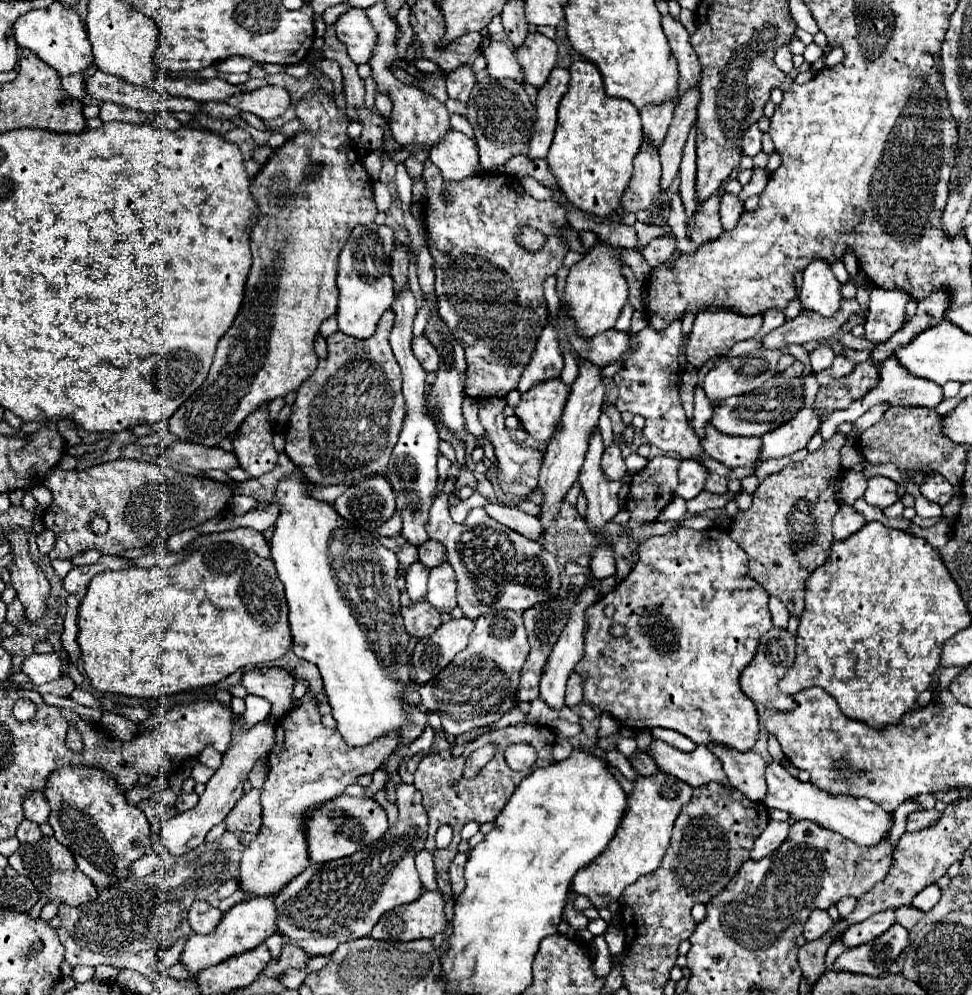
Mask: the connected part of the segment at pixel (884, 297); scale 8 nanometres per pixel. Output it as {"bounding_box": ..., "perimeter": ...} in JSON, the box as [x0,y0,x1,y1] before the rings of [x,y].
{"bounding_box":[864,290,910,344],"perimeter":[[[870,290],[864,338],[872,344],[886,342],[904,326],[904,310],[910,296],[902,290]]]}

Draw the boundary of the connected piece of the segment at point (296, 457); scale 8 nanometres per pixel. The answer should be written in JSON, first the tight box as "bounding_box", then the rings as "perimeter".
{"bounding_box":[286,310,406,486],"perimeter":[[[386,310],[386,314],[382,314],[378,326],[376,326],[376,334],[366,340],[366,342],[358,342],[354,338],[346,338],[344,334],[332,334],[326,342],[328,342],[328,358],[326,360],[320,360],[318,362],[318,368],[316,372],[296,390],[296,400],[294,400],[294,410],[290,414],[290,420],[286,424],[286,456],[304,472],[306,480],[314,486],[334,486],[334,484],[348,484],[348,486],[354,486],[354,484],[360,484],[362,480],[370,478],[370,476],[386,476],[386,470],[388,470],[388,460],[390,460],[390,454],[398,442],[398,434],[402,430],[402,424],[404,424],[404,416],[406,416],[406,406],[404,406],[404,396],[402,396],[402,374],[398,370],[398,362],[394,362],[394,354],[390,350],[390,344],[388,344],[388,336],[390,336],[390,330],[394,326],[394,312],[392,310]]]}

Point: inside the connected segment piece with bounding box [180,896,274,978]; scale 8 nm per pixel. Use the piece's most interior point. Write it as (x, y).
(243, 927)

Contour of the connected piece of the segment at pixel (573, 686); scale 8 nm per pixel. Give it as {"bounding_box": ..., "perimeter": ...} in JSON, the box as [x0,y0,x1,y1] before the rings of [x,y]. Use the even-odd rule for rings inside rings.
{"bounding_box":[566,672,582,708],"perimeter":[[[572,672],[568,678],[568,686],[566,686],[566,706],[574,708],[576,704],[582,702],[582,676],[578,672]]]}

